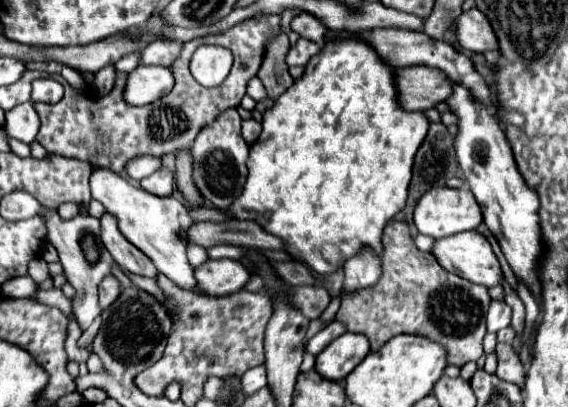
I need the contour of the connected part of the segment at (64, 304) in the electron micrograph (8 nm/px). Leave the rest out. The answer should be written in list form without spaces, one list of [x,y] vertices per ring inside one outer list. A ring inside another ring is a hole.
[[[52,288],[52,290],[38,290],[32,298],[34,298],[34,300],[38,300],[38,302],[42,302],[42,304],[56,306],[56,308],[60,308],[66,316],[68,316],[68,314],[72,316],[70,300],[64,296],[64,292],[62,292],[60,288]]]

